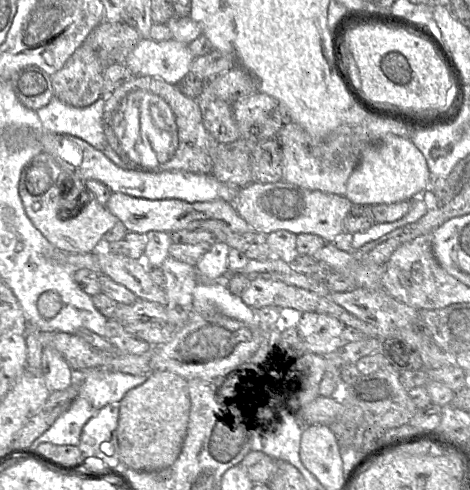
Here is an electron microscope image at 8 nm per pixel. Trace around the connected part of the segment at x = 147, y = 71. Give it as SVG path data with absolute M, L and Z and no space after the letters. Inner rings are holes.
M142 37L124 64L135 76L156 77L176 85L190 72L194 59L188 45L173 38L155 41Z

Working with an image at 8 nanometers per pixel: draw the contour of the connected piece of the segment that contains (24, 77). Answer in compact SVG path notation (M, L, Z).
M37 66L18 69L10 82L19 101L33 111L46 106L54 97L50 75Z

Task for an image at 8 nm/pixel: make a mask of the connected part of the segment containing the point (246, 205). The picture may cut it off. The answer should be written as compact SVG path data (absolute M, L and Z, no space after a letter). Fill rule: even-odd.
M252 181L239 188L234 207L253 231L263 235L287 230L295 235L315 234L327 243L332 243L343 233L343 222L350 214L352 203L342 195L308 190L285 181L275 183Z

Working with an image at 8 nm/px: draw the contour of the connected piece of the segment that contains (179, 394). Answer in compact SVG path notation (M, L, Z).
M169 371L151 373L146 382L129 390L119 402L117 440L120 462L138 471L157 471L170 467L181 453L187 435L190 408L187 379Z

